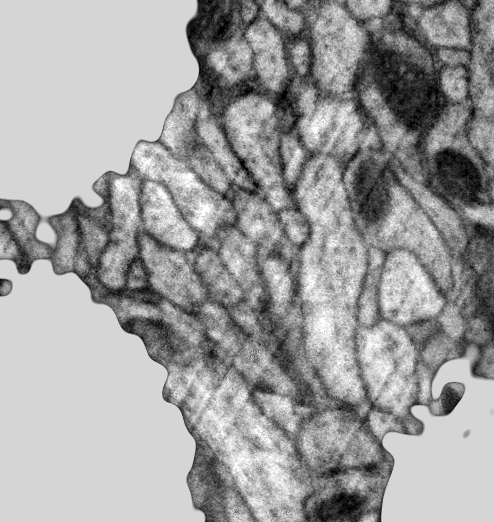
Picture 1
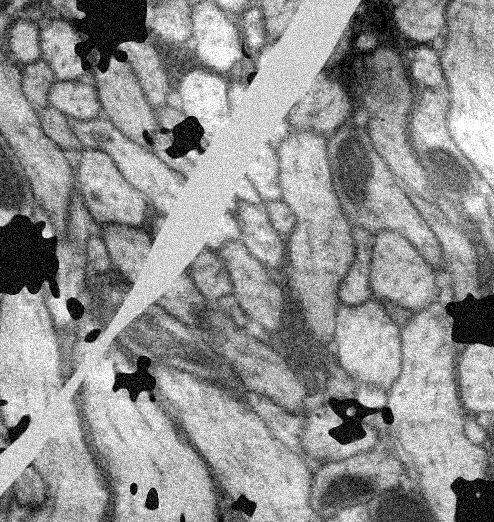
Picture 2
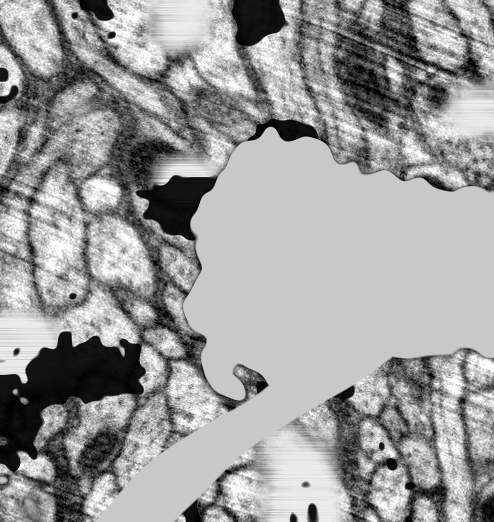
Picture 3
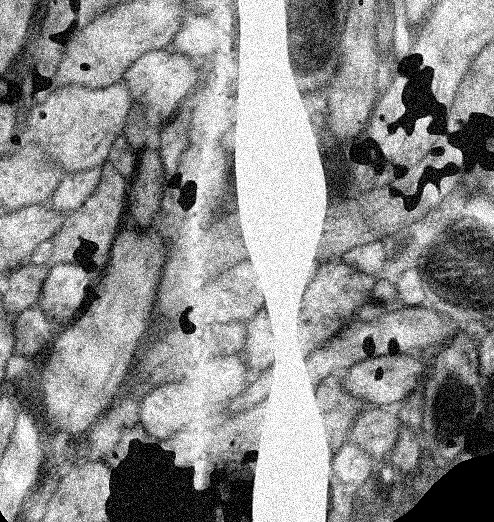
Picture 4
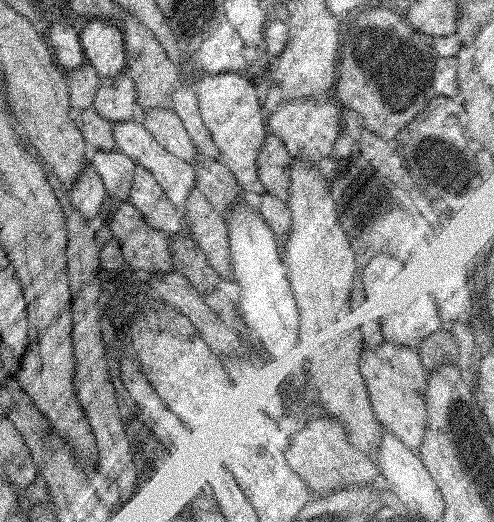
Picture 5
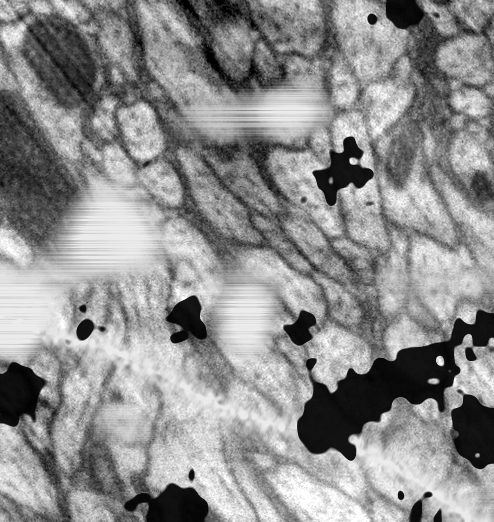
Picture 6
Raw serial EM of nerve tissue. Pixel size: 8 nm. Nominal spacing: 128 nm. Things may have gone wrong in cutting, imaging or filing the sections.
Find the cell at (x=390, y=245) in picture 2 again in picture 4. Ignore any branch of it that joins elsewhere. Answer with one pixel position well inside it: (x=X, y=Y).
(x=74, y=126)

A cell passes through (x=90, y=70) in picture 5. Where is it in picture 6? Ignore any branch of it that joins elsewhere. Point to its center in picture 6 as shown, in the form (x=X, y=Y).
(x=121, y=168)

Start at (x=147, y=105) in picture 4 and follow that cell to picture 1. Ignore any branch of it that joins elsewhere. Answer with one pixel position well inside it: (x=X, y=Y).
(x=387, y=354)

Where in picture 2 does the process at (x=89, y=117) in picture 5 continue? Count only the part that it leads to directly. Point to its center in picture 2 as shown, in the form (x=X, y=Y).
(x=54, y=125)

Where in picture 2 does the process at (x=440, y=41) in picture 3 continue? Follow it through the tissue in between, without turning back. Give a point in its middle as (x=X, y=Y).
(x=32, y=492)

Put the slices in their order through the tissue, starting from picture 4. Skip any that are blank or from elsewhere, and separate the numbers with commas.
4, 3, 6, 2, 1, 5

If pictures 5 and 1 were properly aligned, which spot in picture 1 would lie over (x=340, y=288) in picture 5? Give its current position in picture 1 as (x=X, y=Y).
(x=345, y=293)

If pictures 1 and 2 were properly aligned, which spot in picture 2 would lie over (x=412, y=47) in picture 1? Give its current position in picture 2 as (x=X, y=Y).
(x=386, y=37)

